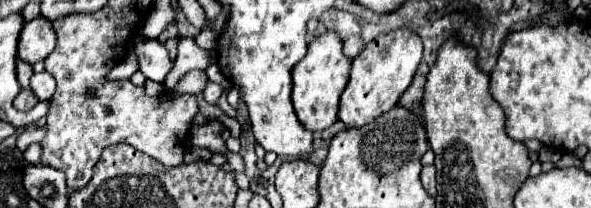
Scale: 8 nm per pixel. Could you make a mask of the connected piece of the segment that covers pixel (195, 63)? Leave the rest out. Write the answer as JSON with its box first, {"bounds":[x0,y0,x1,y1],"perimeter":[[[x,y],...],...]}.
{"bounds":[165,38,215,90],"perimeter":[[[181,38],[179,40],[179,54],[177,54],[177,64],[171,70],[171,74],[165,80],[165,88],[173,90],[175,84],[179,82],[181,76],[185,76],[187,72],[199,68],[199,70],[207,70],[211,66],[215,58],[211,56],[211,50],[203,50],[197,46],[195,38]]]}

